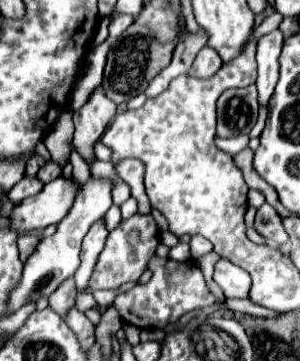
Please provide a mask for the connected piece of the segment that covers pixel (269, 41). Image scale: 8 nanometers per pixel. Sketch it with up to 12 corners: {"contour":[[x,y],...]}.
{"contour":[[278,29],[258,39],[258,101],[268,107],[278,81]]}

